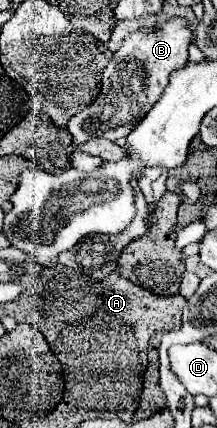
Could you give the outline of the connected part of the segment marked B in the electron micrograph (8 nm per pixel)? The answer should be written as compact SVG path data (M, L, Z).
M170 17L154 29L128 33L119 50L114 51L112 61L102 75L100 97L68 121L66 129L70 131L74 143L86 143L92 137L106 137L110 141L126 137L132 127L144 118L148 107L160 99L164 87L168 85L170 73L188 61L188 45L194 41L194 33L184 17Z

